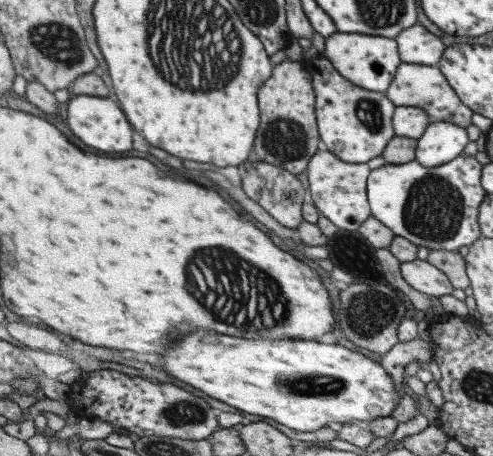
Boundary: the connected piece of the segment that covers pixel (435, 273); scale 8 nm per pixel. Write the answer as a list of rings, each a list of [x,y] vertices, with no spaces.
[[[426,259],[400,262],[400,274],[409,287],[431,297],[450,295],[453,291],[447,276]]]

